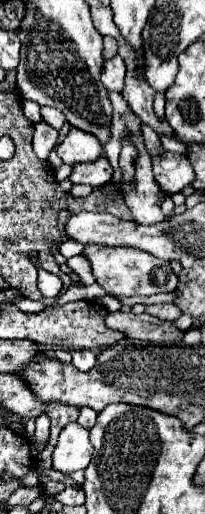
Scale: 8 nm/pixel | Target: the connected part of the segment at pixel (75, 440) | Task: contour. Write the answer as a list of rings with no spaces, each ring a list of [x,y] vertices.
[[[68,424],[58,438],[52,454],[52,468],[62,474],[72,474],[84,470],[92,460],[92,444],[88,440],[88,430],[80,424]]]

